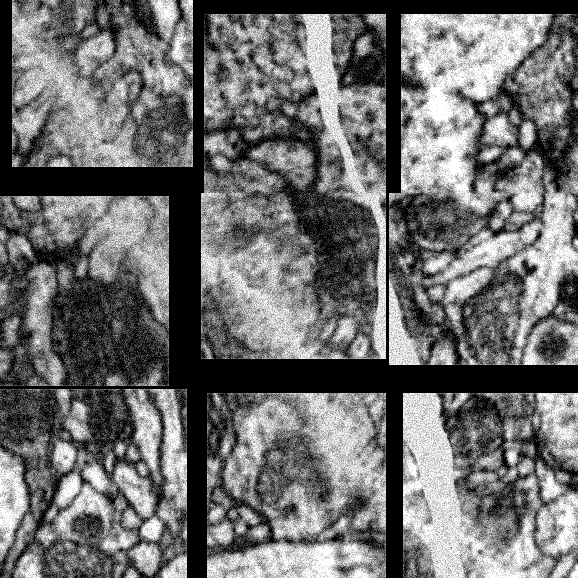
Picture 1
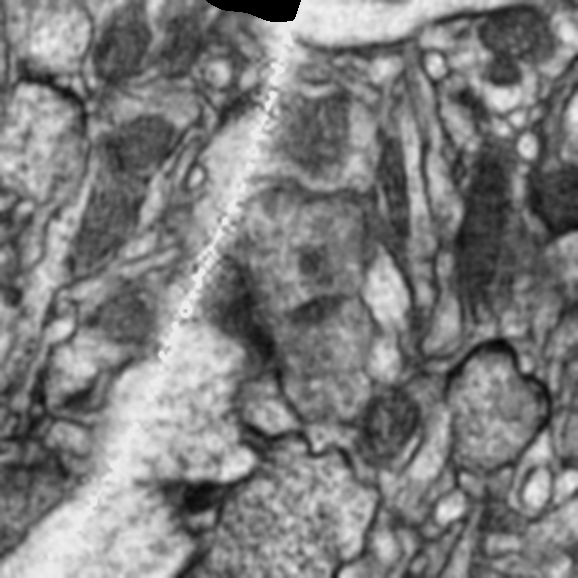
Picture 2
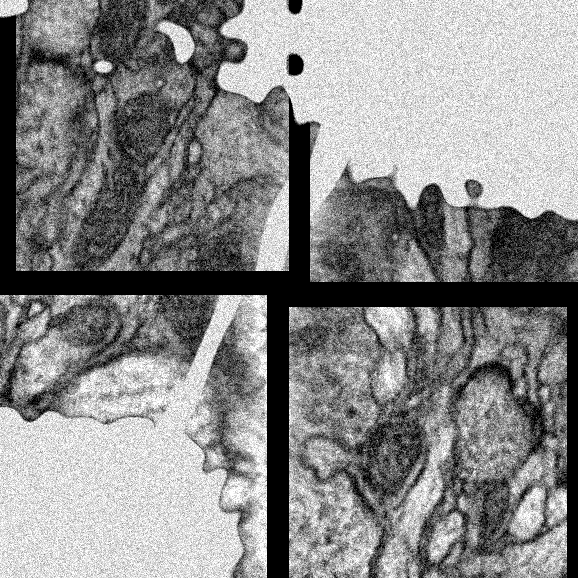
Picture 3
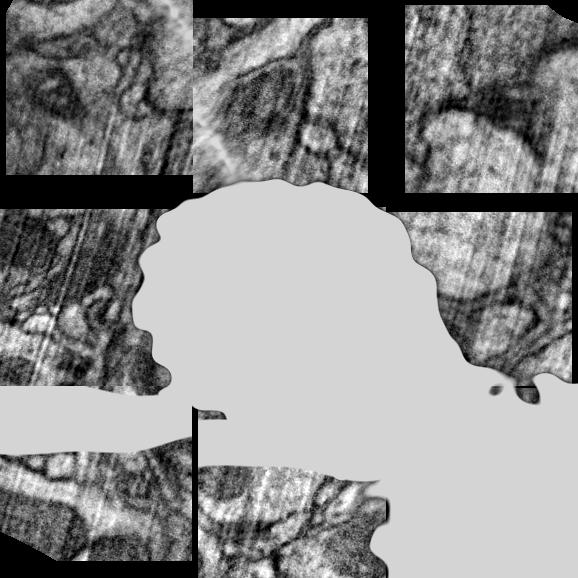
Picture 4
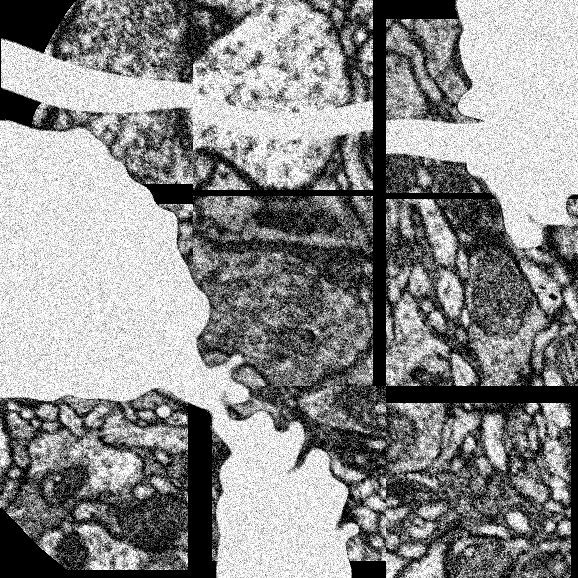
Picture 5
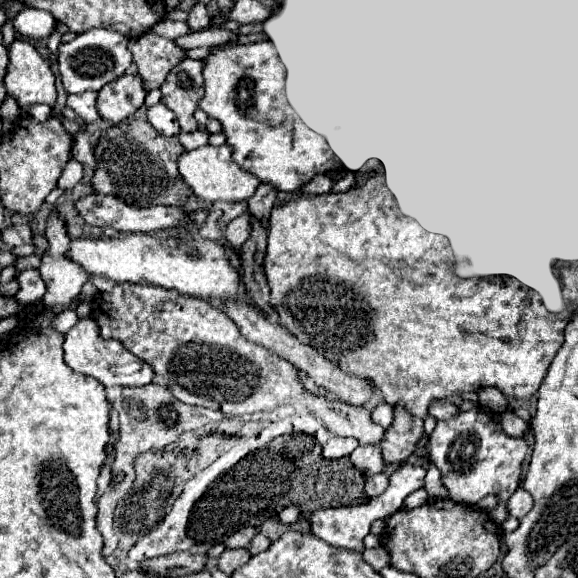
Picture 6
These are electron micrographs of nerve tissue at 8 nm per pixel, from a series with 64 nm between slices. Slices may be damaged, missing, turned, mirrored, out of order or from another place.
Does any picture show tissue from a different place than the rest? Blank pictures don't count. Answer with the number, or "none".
6

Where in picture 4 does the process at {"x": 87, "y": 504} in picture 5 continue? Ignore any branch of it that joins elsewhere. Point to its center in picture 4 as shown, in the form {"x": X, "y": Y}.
{"x": 32, "y": 153}

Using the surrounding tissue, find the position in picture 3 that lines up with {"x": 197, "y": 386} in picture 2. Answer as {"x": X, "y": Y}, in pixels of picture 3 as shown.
{"x": 159, "y": 407}

